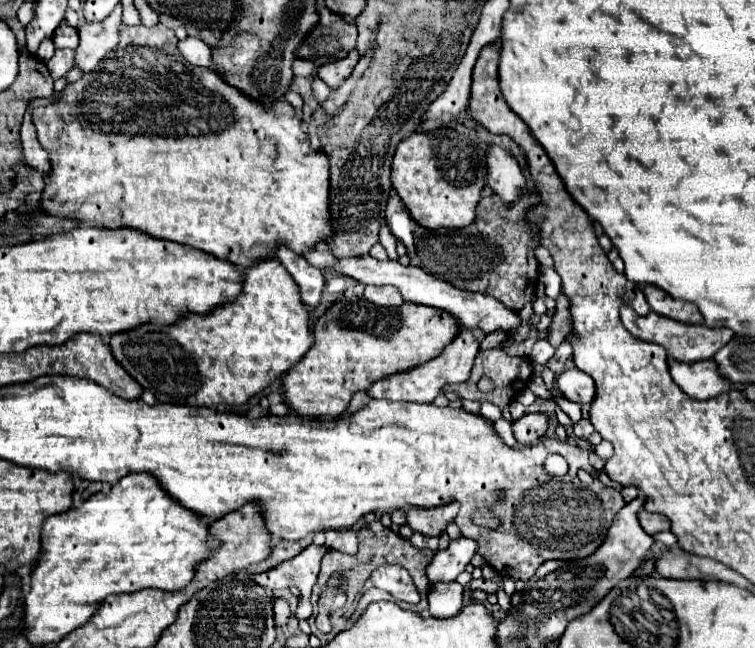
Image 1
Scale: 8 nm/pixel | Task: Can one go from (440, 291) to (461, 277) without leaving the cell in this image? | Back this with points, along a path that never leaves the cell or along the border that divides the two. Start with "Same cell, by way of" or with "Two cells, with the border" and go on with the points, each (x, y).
Two cells, with the border (411, 265), (429, 271), (430, 274), (450, 282), (452, 286), (456, 286), (460, 290), (494, 297), (504, 306), (518, 312)

